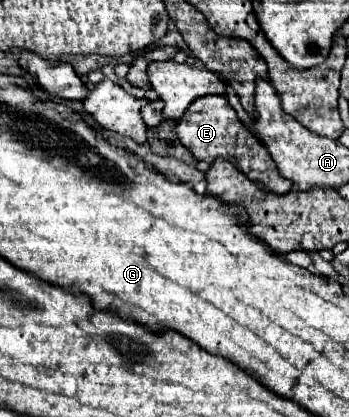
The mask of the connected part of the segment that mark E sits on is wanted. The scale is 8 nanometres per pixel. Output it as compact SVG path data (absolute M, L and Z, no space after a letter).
M202 96L194 100L176 126L180 142L194 154L196 160L206 160L206 164L212 164L216 156L232 158L236 148L246 140L246 132L250 130L238 120L234 108L226 102L224 96Z

